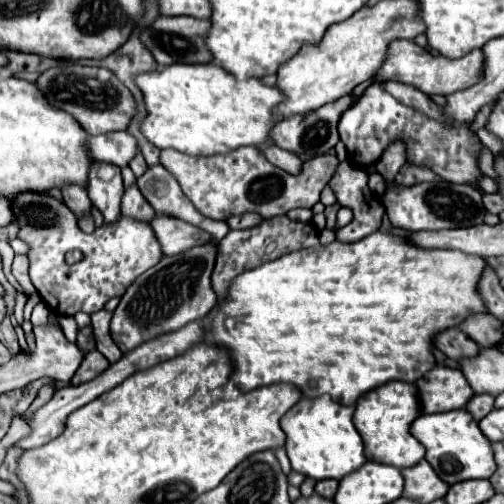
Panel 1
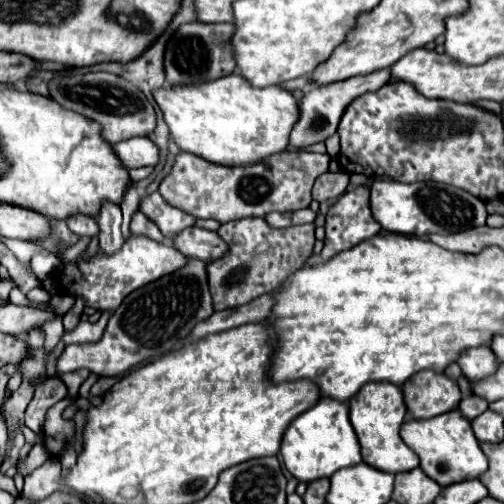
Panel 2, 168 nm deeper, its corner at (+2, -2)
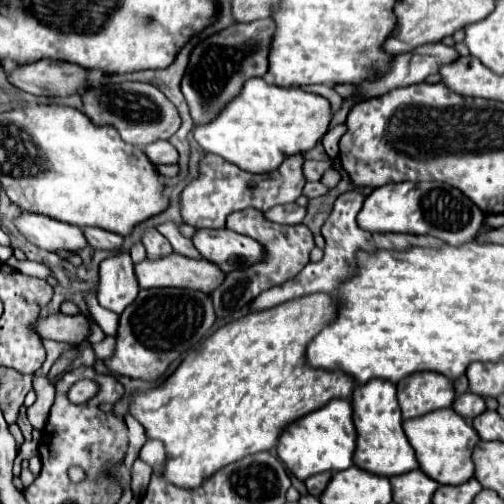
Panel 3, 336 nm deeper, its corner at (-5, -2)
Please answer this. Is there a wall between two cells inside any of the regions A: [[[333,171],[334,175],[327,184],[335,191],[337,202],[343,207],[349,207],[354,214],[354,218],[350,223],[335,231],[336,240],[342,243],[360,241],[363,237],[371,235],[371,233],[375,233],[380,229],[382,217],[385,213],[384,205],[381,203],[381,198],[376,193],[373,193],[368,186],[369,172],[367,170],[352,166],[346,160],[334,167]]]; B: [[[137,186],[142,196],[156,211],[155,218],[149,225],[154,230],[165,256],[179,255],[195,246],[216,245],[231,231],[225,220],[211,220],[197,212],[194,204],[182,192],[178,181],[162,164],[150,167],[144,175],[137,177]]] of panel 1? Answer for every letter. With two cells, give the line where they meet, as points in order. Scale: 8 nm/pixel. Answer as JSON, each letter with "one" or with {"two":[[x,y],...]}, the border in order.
{"A":"one","B":{"two":[[156,214],[164,213],[168,216],[185,220],[206,230],[217,241]]}}

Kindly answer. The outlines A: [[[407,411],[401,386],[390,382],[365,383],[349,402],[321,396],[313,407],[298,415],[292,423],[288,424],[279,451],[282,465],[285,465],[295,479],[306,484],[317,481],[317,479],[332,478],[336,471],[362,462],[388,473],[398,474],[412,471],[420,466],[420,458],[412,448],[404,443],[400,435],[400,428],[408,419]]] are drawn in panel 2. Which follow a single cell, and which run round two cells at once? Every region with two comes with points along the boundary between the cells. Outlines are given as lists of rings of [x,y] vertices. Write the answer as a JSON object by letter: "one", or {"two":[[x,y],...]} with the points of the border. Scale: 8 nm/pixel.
{"A":{"two":[[347,402],[349,422],[359,442],[361,459],[363,461]]}}

